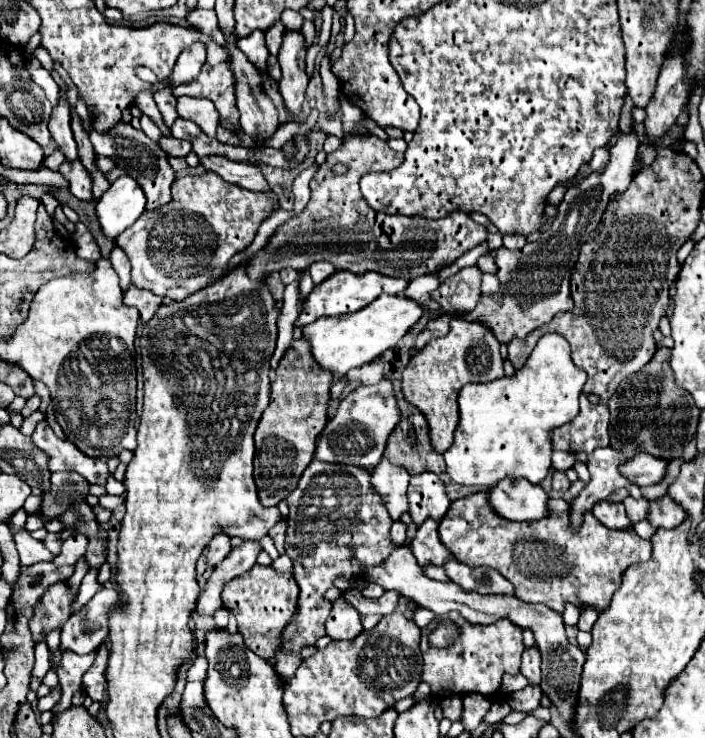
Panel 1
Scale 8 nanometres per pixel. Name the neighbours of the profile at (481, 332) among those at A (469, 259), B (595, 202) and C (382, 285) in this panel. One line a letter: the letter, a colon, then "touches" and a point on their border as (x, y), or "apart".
A: apart
B: touches (483, 325)
C: apart

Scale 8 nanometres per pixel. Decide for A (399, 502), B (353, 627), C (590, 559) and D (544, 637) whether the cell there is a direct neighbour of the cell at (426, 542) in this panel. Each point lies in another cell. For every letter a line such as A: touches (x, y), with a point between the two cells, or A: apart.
A: apart
B: apart
C: touches (442, 541)
D: touches (416, 559)

